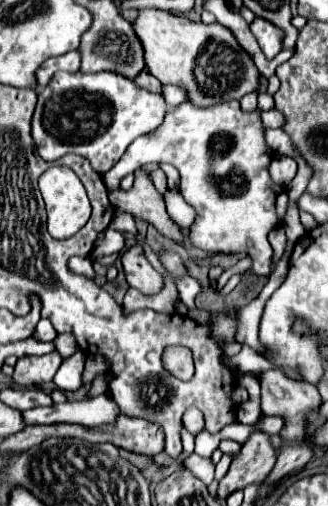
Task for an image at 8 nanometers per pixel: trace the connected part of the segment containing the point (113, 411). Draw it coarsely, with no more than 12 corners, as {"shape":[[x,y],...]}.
{"shape":[[109,394],[23,412],[27,424],[113,424]]}

